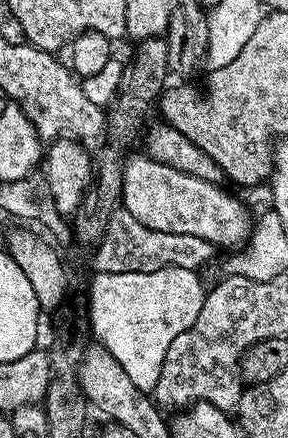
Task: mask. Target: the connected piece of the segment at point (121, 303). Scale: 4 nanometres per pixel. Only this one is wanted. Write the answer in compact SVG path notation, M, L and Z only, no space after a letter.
M173 266L159 269L158 272L147 273L105 273L99 272L92 276L93 284L89 287L89 319L93 322L93 331L97 334L96 342L106 347L123 365L127 377L139 390L151 393L159 381L161 366L171 341L190 329L199 316L206 297L207 287L201 284L201 275L191 269Z

